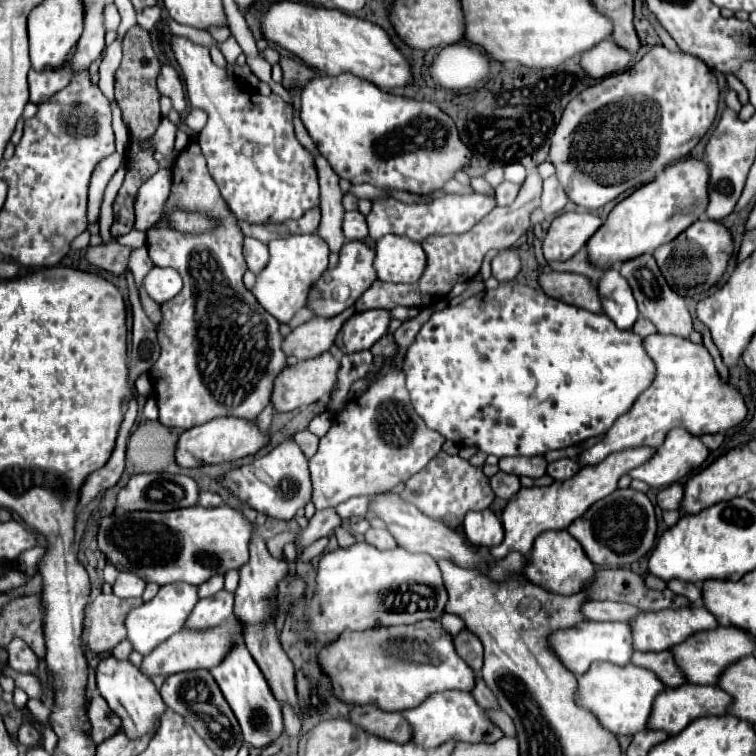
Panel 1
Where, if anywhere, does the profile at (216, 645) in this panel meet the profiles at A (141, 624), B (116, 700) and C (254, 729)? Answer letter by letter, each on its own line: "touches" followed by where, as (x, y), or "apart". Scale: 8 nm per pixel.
A: touches (164, 641)
B: touches (143, 673)
C: touches (226, 654)

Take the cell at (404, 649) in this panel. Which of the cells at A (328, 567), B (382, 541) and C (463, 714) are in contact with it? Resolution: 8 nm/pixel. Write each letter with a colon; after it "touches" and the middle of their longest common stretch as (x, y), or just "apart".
A: touches (386, 626)
B: apart
C: touches (433, 693)

